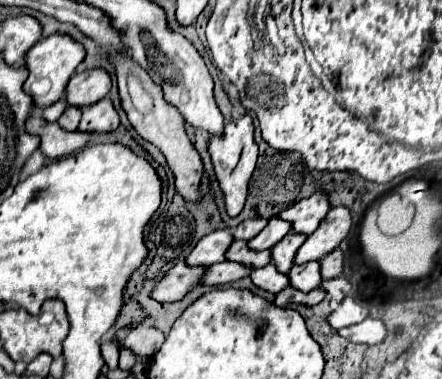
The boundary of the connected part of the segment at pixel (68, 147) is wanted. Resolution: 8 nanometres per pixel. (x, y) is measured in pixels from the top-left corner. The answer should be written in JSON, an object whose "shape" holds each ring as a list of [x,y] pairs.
{"shape":[[[35,109],[25,123],[25,131],[37,135],[41,139],[39,149],[51,161],[67,157],[79,149],[83,149],[89,141],[89,135],[81,135],[81,131],[63,131],[57,123],[47,123],[41,117],[41,111]]]}

